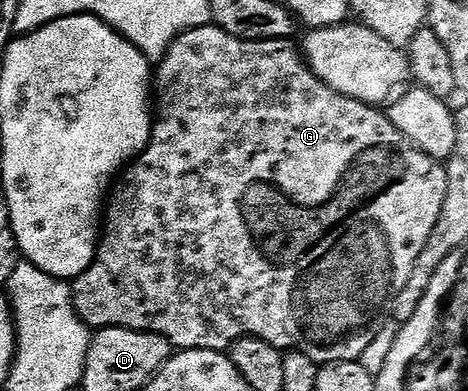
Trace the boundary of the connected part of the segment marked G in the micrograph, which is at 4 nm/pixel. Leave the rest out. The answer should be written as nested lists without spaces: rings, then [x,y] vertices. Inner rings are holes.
[[[210,25],[184,31],[167,49],[167,53],[155,67],[156,115],[149,144],[132,163],[128,164],[127,170],[116,180],[115,186],[108,196],[107,206],[103,211],[103,234],[97,245],[97,255],[91,261],[88,269],[71,283],[73,304],[77,310],[77,315],[85,322],[86,327],[90,329],[122,327],[132,331],[155,333],[164,337],[174,348],[183,351],[220,351],[225,353],[239,340],[250,338],[267,341],[271,345],[281,348],[282,352],[307,353],[307,357],[311,357],[311,361],[315,361],[318,365],[356,363],[360,360],[363,349],[367,349],[367,345],[371,345],[375,333],[381,328],[383,319],[381,314],[384,311],[386,314],[392,308],[393,298],[397,296],[399,289],[403,289],[403,285],[407,285],[407,277],[411,277],[411,269],[415,269],[415,261],[419,261],[419,253],[423,253],[423,245],[427,245],[427,237],[431,237],[431,229],[435,229],[435,221],[439,221],[439,213],[443,209],[443,201],[447,197],[446,164],[431,158],[430,155],[423,153],[415,145],[411,145],[411,141],[407,141],[407,137],[403,137],[403,133],[399,133],[399,129],[395,129],[395,125],[389,120],[388,114],[384,110],[368,103],[361,103],[358,99],[341,95],[323,81],[319,81],[319,77],[315,77],[315,73],[305,62],[302,48],[298,44],[296,47],[295,44],[293,39],[251,41],[250,39],[231,37],[231,33],[227,33],[215,25]]]

